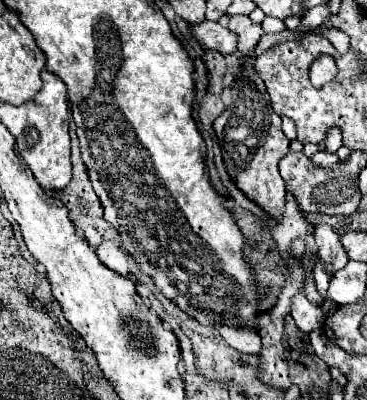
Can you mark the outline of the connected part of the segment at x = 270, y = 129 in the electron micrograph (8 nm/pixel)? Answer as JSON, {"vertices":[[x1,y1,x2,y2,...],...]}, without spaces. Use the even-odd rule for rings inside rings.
{"vertices":[[231,16,227,22,227,28,237,34,237,54,243,60,241,72,231,84,231,106,225,108,225,112,215,120,215,134,221,144,223,160,227,166,229,176,235,180,235,184,245,192,247,198,257,202,267,214,273,218,281,218,285,210,285,180,279,174,279,160,287,152,301,152,303,144,298,140,287,140,281,132,281,118,273,112,269,104,269,94,265,90,265,84,261,84,261,76,257,76,255,70,255,56,253,50,259,44,261,38,261,26,253,24,247,16]]}

